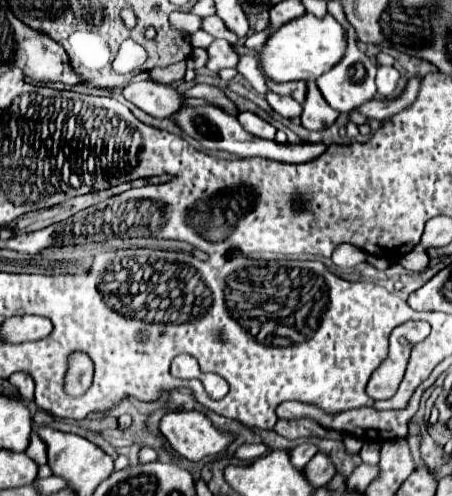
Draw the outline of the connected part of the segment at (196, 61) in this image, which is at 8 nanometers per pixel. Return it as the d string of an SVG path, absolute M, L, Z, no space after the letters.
M193 49L193 53L191 53L191 57L189 57L187 63L189 63L191 69L205 67L205 63L207 63L207 51L205 49Z

